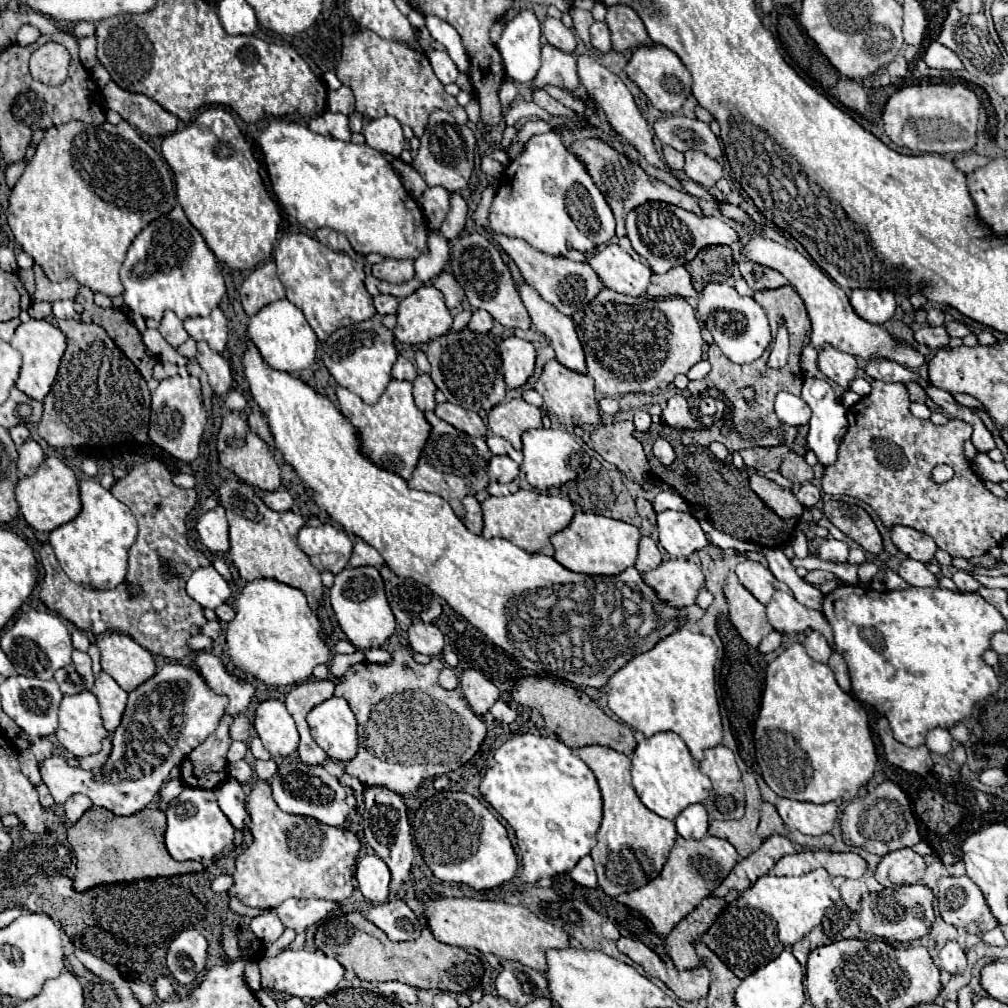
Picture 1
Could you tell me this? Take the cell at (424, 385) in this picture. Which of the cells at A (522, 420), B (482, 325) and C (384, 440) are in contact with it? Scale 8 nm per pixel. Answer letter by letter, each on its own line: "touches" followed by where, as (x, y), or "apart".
A: apart
B: apart
C: touches (413, 399)

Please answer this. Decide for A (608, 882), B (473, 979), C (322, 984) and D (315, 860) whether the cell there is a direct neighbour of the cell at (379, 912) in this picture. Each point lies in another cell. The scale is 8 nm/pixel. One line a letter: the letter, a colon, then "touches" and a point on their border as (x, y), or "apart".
A: apart
B: touches (388, 935)
C: apart
D: apart

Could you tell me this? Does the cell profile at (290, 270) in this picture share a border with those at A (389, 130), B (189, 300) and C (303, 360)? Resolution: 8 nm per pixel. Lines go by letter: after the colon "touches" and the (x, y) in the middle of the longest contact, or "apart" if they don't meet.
A: apart
B: apart
C: touches (305, 317)

